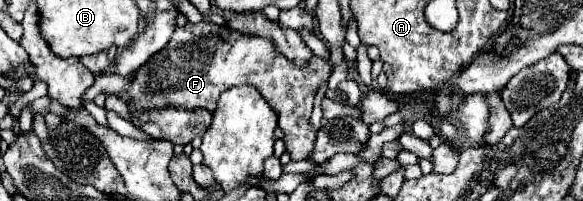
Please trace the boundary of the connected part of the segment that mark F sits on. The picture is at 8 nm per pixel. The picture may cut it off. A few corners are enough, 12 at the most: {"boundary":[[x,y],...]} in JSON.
{"boundary":[[208,20],[176,28],[132,74],[138,110],[216,106],[254,84],[292,160],[318,130],[328,60],[286,62],[266,38]]}

